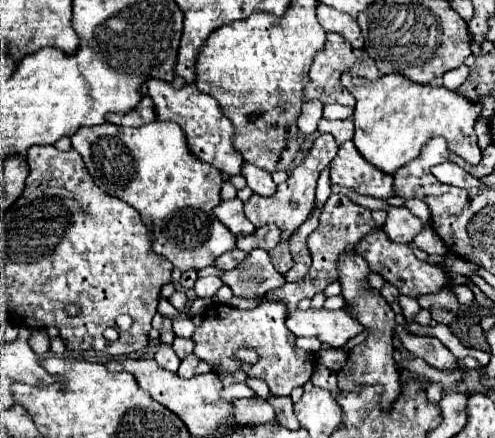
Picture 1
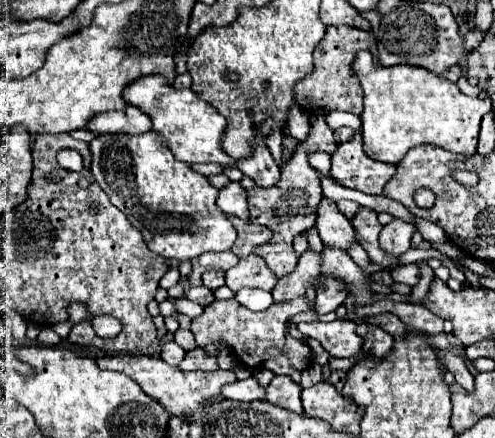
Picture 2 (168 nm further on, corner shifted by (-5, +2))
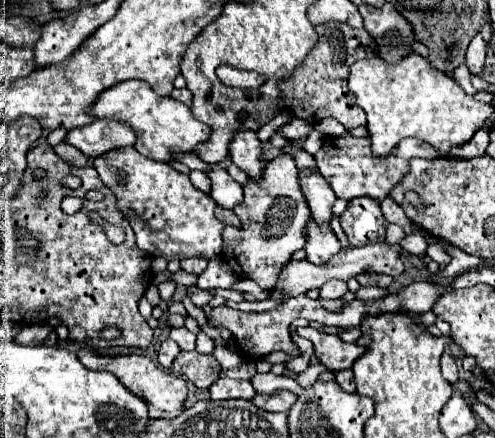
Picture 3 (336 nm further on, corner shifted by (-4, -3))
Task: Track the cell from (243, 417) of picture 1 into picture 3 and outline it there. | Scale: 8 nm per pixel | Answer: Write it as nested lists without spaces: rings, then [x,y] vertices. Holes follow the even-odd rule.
[[[220,378],[210,386],[212,400],[228,400],[228,398],[244,398],[252,400],[256,396],[256,390],[248,380],[232,380],[232,378]]]

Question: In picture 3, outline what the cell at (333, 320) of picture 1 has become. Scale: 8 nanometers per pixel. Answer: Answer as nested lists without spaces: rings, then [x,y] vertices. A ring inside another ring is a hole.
[[[297,328],[296,333],[314,344],[314,354],[332,372],[352,368],[354,360],[366,352],[364,346],[348,344],[338,334],[326,334],[316,328]]]

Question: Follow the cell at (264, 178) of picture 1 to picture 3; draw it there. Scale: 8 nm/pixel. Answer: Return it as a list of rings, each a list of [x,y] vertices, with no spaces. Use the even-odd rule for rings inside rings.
[[[238,132],[230,144],[232,162],[244,170],[252,180],[260,180],[266,162],[262,160],[262,142],[256,132]]]

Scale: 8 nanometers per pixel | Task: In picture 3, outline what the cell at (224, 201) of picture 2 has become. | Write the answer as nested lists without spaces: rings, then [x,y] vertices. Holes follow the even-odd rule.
[[[214,166],[210,172],[208,172],[210,180],[212,180],[212,190],[210,190],[210,196],[212,200],[222,206],[222,208],[228,208],[232,210],[236,204],[240,204],[242,200],[242,186],[238,182],[232,180],[232,176],[220,168],[220,166]]]

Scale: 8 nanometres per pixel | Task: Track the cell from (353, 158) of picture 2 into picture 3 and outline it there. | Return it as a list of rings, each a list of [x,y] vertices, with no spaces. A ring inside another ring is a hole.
[[[344,134],[340,138],[324,138],[324,146],[316,152],[316,164],[320,174],[326,178],[334,194],[342,200],[354,200],[368,196],[372,200],[382,202],[390,190],[398,184],[398,180],[408,172],[408,162],[414,154],[420,154],[422,158],[434,158],[438,156],[430,144],[418,140],[418,138],[406,138],[402,140],[388,158],[376,158],[370,156],[370,140],[368,138],[356,138],[352,134]]]

